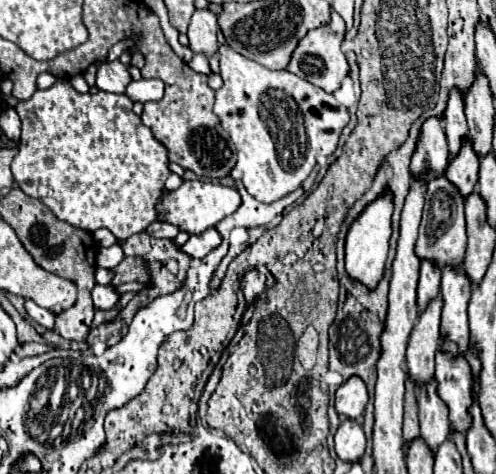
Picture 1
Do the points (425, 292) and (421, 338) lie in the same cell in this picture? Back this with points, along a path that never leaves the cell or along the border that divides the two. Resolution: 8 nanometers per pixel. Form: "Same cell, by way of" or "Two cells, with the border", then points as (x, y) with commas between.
Two cells, with the border (419, 312), (423, 312), (423, 310), (427, 308), (427, 304), (429, 304), (431, 300), (435, 299), (437, 296), (440, 295)

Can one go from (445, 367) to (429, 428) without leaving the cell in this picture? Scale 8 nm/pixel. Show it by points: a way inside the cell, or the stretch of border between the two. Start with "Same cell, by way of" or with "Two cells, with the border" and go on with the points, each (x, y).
Two cells, with the border (433, 378), (435, 378), (437, 383), (437, 396), (440, 396), (441, 400), (444, 401), (446, 405), (448, 405), (449, 424), (451, 425), (452, 431)

